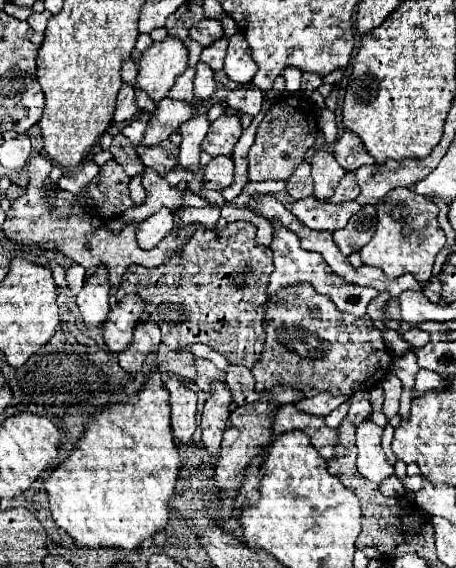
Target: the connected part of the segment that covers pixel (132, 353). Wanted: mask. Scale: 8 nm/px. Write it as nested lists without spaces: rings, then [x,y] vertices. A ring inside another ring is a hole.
[[[138,323],[138,329],[134,329],[134,339],[128,345],[126,353],[118,355],[120,367],[130,377],[134,377],[142,369],[146,357],[158,349],[158,345],[160,345],[160,329],[158,329],[158,325],[154,325],[154,323]]]

